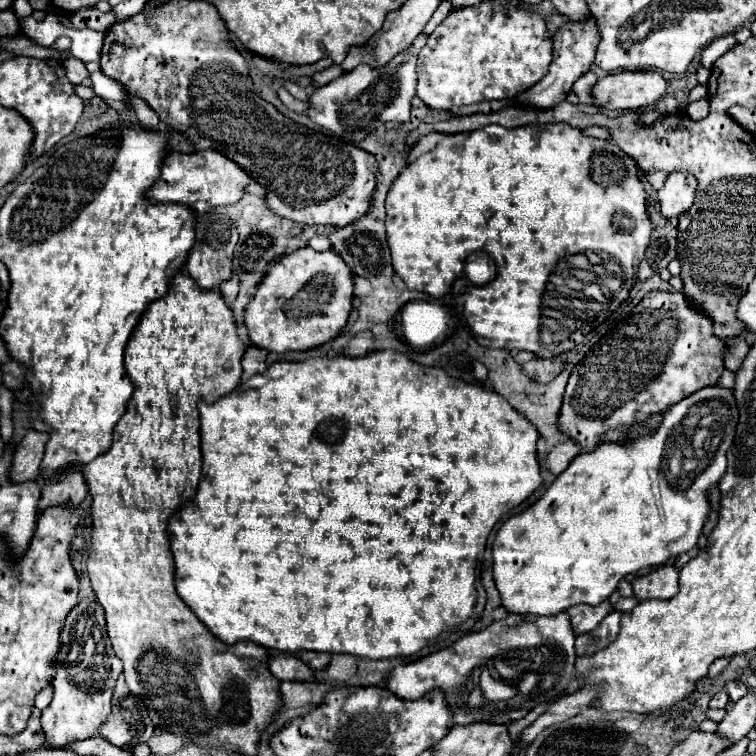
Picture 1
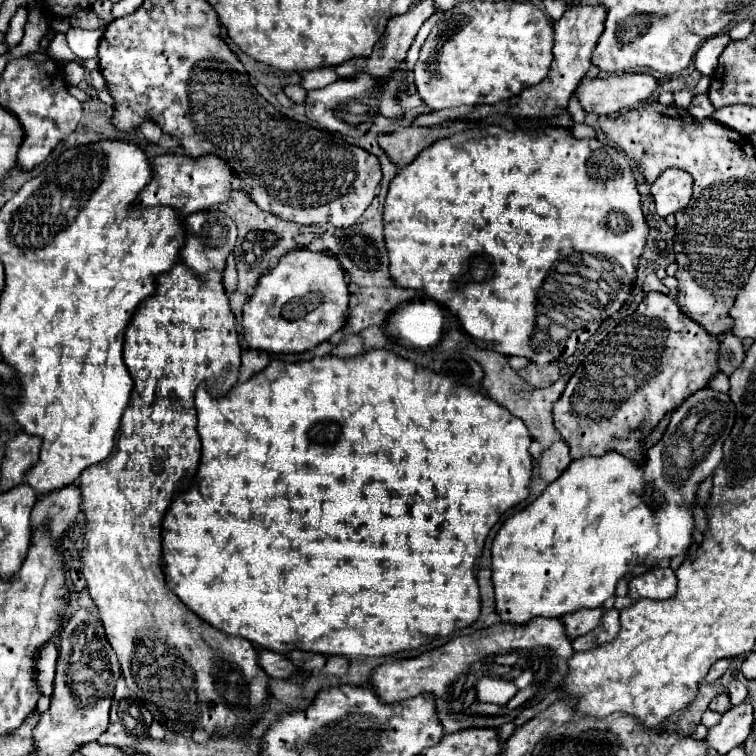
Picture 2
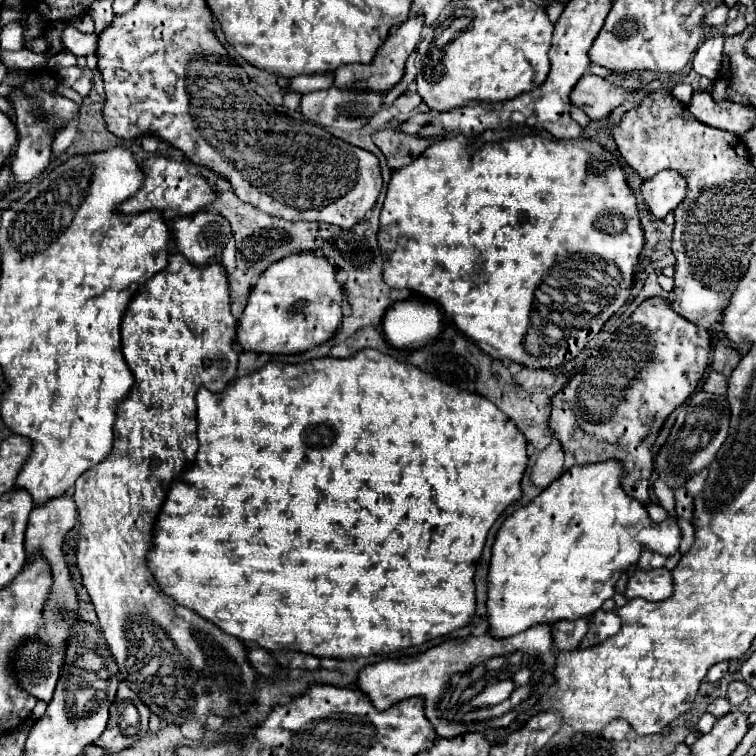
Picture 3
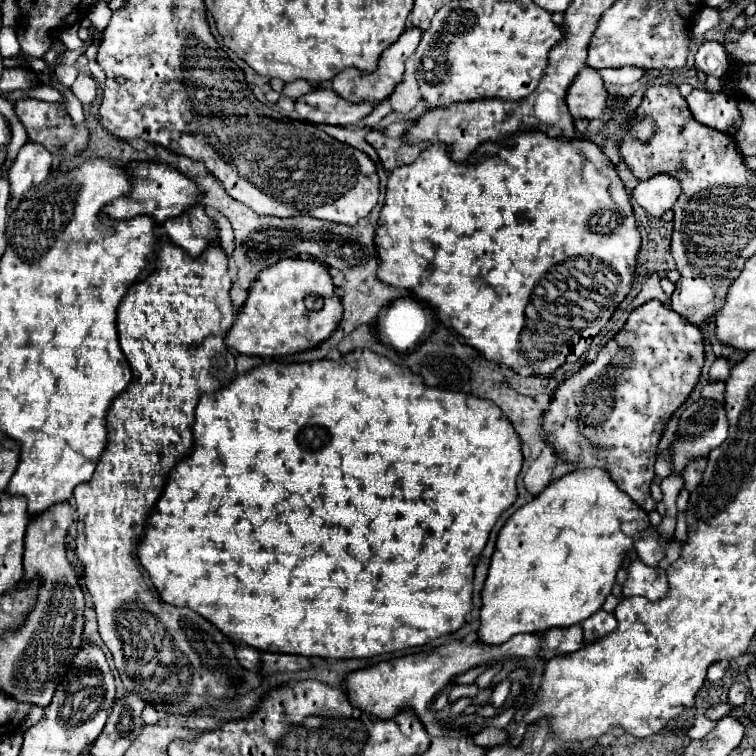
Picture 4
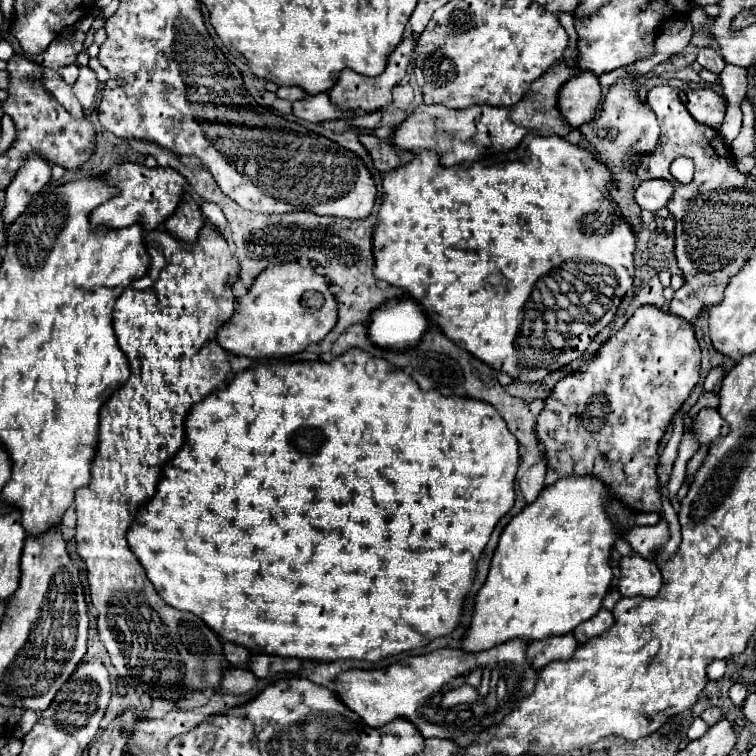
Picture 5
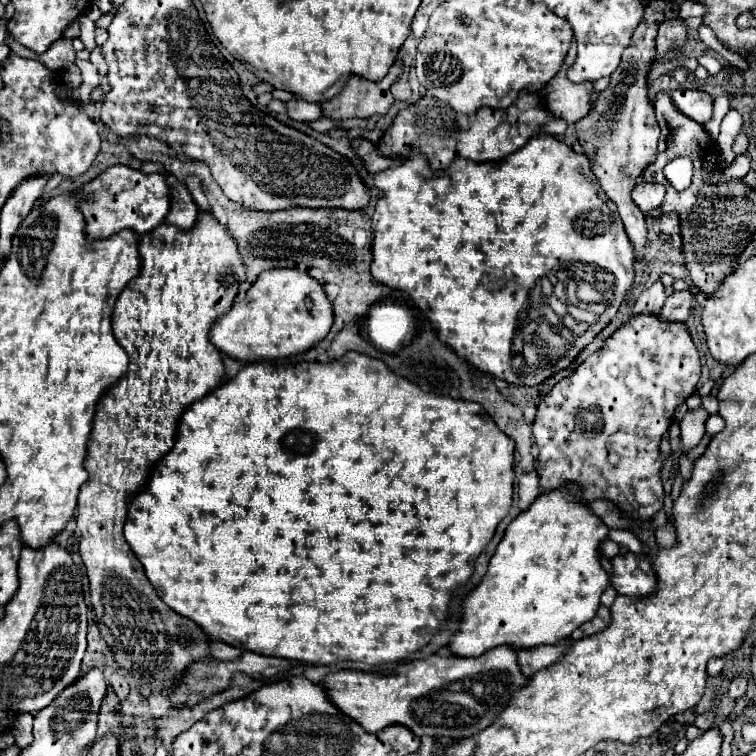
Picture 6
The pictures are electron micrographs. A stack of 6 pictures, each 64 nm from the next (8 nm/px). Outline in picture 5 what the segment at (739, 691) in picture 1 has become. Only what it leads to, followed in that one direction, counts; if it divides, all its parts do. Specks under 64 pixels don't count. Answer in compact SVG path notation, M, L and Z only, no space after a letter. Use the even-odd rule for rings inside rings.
M736 682L736 684L730 688L730 700L732 700L736 706L740 706L740 704L744 702L746 696L748 696L748 688L746 688L746 684Z

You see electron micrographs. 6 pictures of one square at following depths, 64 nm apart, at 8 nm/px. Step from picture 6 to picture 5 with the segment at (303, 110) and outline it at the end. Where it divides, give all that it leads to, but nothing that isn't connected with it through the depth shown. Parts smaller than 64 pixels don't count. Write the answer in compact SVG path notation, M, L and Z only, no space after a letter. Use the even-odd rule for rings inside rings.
M328 94L304 96L302 100L292 102L292 114L296 118L302 118L302 120L312 122L312 124L320 124L324 120L356 116L356 112L336 112L336 108L332 108L332 102L330 102Z

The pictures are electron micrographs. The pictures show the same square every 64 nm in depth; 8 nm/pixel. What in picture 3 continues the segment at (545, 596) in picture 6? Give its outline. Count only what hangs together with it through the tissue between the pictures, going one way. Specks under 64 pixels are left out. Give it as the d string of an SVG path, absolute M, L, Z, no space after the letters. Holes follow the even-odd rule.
M616 460L570 468L544 488L530 504L508 516L500 526L488 570L488 632L502 640L536 624L554 624L560 620L590 616L604 600L612 598L618 576L626 566L638 562L642 546L662 556L670 556L678 550L678 544L680 528L676 518L666 518L662 524L654 524L646 508L620 488L620 464L616 464Z

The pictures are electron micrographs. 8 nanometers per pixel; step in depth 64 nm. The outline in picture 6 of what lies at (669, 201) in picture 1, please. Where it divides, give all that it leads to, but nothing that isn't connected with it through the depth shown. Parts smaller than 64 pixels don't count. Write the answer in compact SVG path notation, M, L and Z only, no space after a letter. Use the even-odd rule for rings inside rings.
M640 182L634 186L632 190L632 200L634 204L646 214L652 212L660 206L664 198L664 186L662 184L648 184L648 182Z

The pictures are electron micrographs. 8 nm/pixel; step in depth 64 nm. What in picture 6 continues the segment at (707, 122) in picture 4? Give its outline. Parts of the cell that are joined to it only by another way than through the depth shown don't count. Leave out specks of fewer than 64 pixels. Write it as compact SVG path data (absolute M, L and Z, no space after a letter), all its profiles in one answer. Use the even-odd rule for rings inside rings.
M676 88L674 92L670 92L670 98L678 112L682 112L698 124L706 124L712 118L712 98L702 90Z

